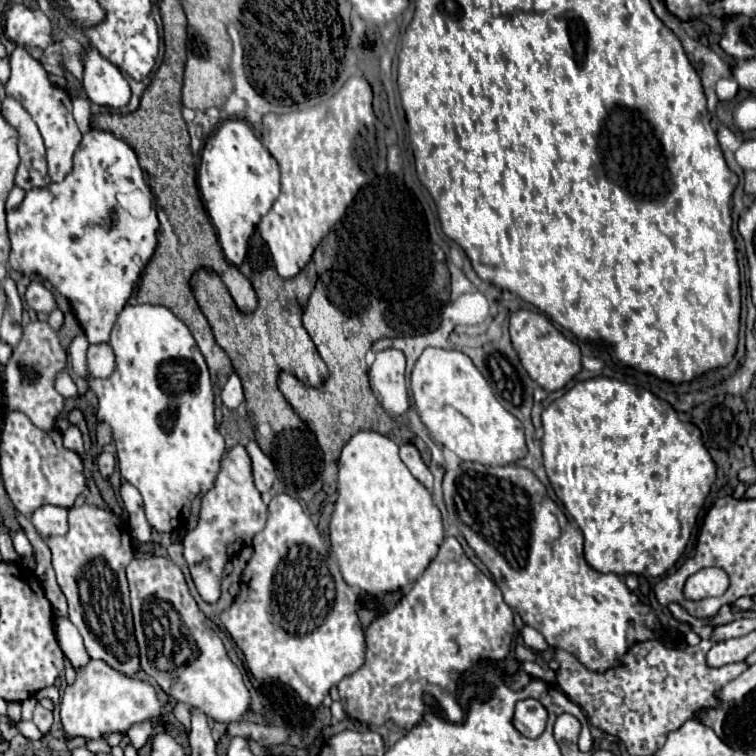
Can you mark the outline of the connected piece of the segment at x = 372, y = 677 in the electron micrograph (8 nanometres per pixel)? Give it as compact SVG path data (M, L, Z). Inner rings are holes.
M449 536L443 540L437 558L431 562L425 574L413 584L413 588L397 602L397 606L391 612L373 620L371 626L365 630L363 666L353 674L345 676L337 686L343 708L353 720L359 720L361 724L381 726L383 722L393 720L397 726L409 730L411 720L405 718L405 708L407 712L411 710L411 700L409 700L411 694L407 692L413 694L419 692L417 696L421 698L425 684L425 692L435 698L445 718L457 724L465 716L457 698L461 676L487 660L497 662L507 658L507 654L511 652L513 634L515 634L513 610L505 604L499 586L467 558L459 540L455 536Z

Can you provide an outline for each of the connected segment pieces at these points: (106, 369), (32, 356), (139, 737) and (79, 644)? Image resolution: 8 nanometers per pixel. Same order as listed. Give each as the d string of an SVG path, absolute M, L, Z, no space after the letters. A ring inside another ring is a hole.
M93 344L87 350L87 366L91 376L107 378L115 368L115 354L109 344Z
M31 322L23 330L23 338L5 366L9 410L23 412L41 430L51 430L65 404L65 398L55 390L55 378L63 368L67 368L67 352L59 344L57 332L49 326L49 322Z
M143 720L143 722L139 722L139 724L133 724L127 734L129 734L131 744L133 744L135 748L141 748L141 746L149 740L151 732L153 732L153 724L151 724L149 720Z
M57 618L57 640L59 640L59 646L65 654L65 658L71 662L73 670L81 670L89 664L89 654L83 646L83 638L79 634L79 630L67 620L67 618Z

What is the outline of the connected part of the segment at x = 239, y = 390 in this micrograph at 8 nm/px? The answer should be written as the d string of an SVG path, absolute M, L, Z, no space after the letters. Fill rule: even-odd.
M233 372L227 380L227 384L223 386L221 390L221 400L227 408L237 408L245 398L243 398L243 386L241 386L241 380L239 376Z

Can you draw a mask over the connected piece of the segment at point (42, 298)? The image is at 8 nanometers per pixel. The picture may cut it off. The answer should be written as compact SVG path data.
M31 280L29 286L27 286L27 292L25 292L25 302L29 308L33 308L35 312L51 312L55 310L55 298L53 294L37 280Z

